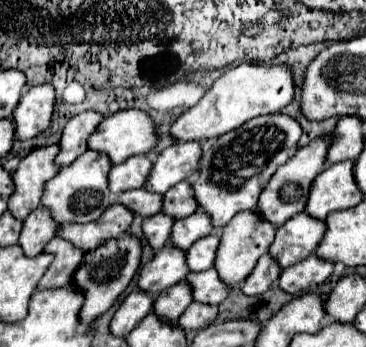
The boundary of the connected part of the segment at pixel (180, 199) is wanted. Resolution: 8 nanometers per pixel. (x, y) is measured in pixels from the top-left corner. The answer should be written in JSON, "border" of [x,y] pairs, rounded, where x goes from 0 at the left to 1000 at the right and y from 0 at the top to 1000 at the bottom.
{"border":[[[511,519],[478,530],[467,553],[445,559],[445,611],[478,628],[505,628],[522,622],[544,599],[533,576],[533,553]]]}

